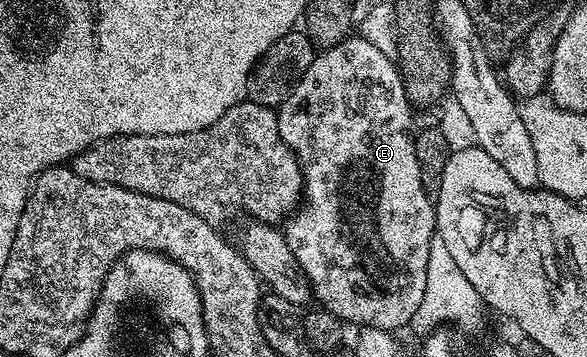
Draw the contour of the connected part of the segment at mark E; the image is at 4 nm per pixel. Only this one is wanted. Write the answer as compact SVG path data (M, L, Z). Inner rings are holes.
M348 35L336 45L326 46L322 51L316 52L309 71L305 71L305 75L297 83L294 91L282 105L278 106L277 112L281 139L299 158L305 182L303 213L296 212L286 222L288 225L287 229L285 228L291 254L295 256L295 265L307 274L314 296L318 300L319 297L323 300L320 301L322 308L335 313L340 321L344 323L352 321L357 325L356 327L371 326L396 331L395 329L409 324L411 320L420 316L419 305L425 299L426 267L429 265L431 241L437 236L437 230L432 198L428 197L427 192L421 187L421 171L417 171L415 138L411 129L413 106L407 99L407 92L403 86L403 74L399 72L398 64L392 58L390 61L389 58L391 57L387 51L379 49L369 39L360 35Z

